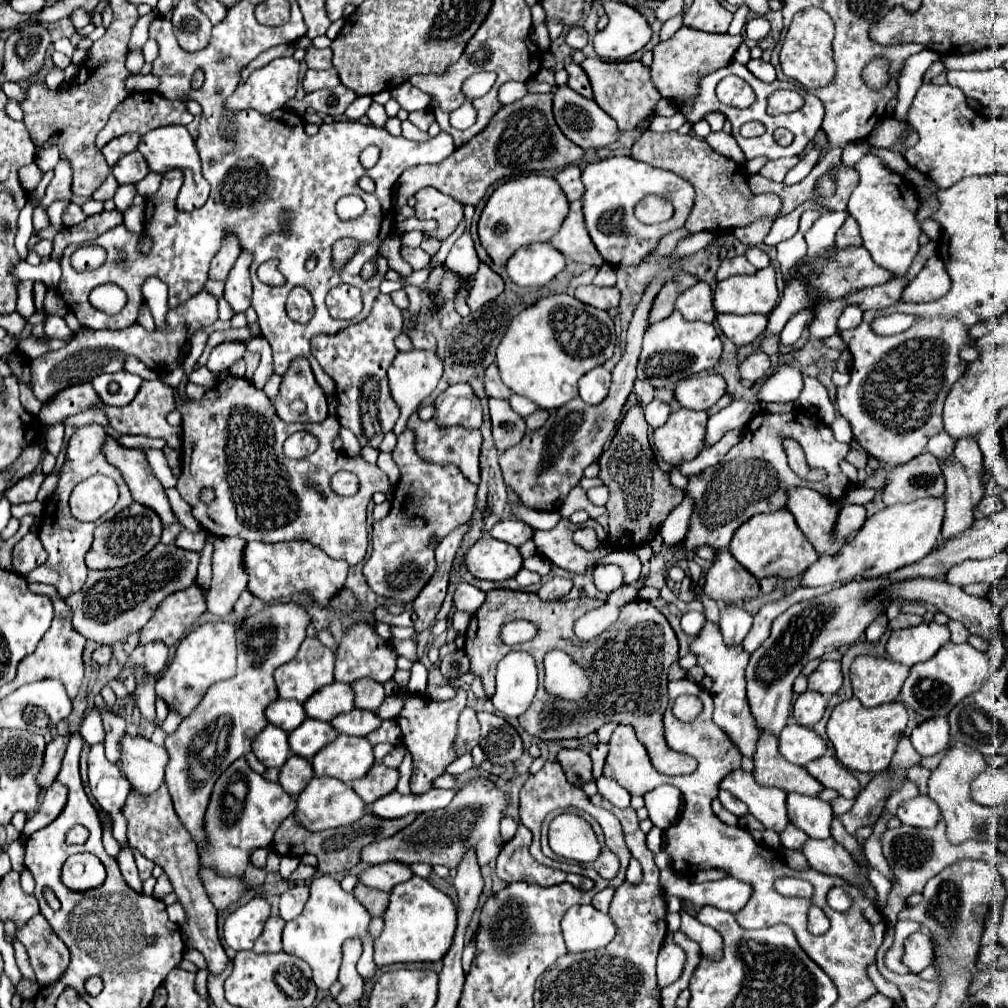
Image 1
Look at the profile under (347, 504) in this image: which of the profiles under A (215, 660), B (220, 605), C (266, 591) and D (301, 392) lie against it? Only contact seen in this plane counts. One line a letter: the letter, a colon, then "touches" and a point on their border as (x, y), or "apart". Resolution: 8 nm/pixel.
A: apart
B: touches (233, 536)
C: touches (305, 540)
D: touches (295, 422)

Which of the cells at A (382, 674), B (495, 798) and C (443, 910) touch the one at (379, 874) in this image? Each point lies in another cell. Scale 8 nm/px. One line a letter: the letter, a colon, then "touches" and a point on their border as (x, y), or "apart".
A: apart
B: touches (390, 860)
C: touches (401, 882)

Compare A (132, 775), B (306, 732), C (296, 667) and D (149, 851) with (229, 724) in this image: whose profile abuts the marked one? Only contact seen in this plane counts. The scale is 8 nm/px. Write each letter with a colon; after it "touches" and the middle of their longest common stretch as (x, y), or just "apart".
A: touches (166, 764)
B: apart
C: touches (284, 664)
D: touches (180, 820)

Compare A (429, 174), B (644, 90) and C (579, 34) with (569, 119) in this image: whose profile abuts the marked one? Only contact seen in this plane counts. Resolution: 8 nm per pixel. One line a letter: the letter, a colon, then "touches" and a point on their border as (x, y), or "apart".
A: touches (561, 129)
B: touches (606, 113)
C: apart

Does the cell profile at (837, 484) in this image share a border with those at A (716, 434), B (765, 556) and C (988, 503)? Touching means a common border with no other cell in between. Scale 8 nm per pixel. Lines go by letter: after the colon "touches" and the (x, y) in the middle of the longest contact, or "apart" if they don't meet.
A: touches (752, 418)
B: touches (750, 518)
C: apart

